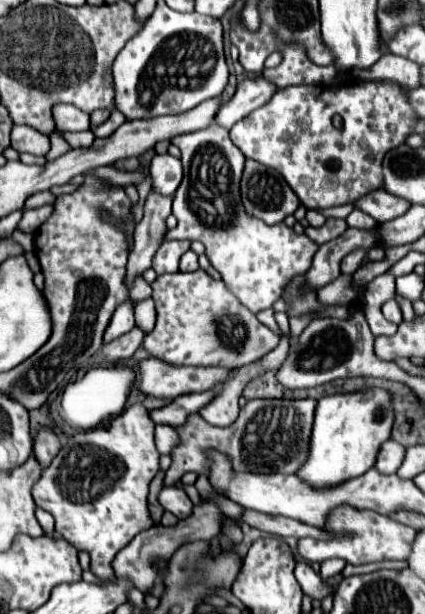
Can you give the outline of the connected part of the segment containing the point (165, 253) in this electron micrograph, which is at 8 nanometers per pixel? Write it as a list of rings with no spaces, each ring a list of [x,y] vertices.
[[[166,240],[156,256],[154,256],[154,272],[160,276],[160,274],[166,274],[166,272],[178,272],[180,270],[180,258],[182,254],[190,248],[190,242],[188,240]]]

